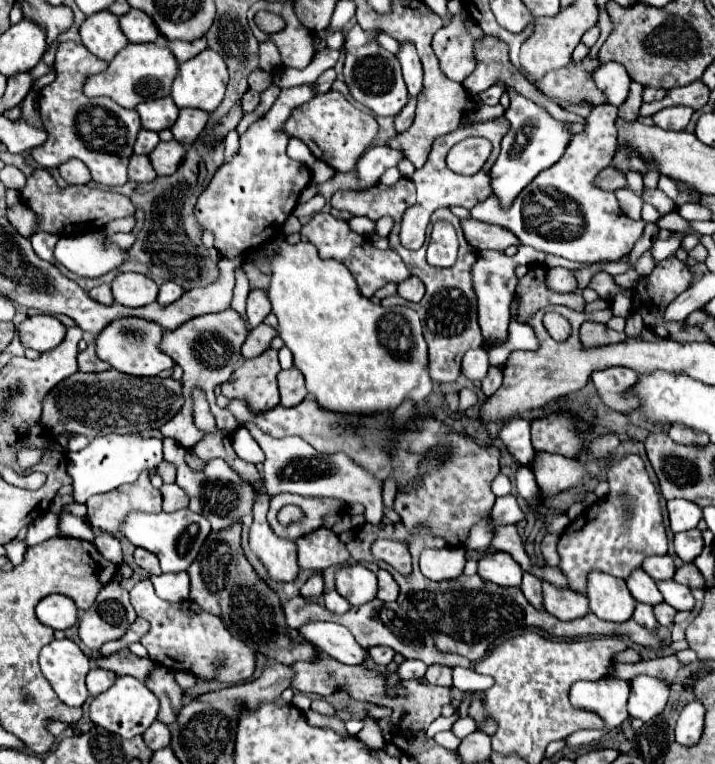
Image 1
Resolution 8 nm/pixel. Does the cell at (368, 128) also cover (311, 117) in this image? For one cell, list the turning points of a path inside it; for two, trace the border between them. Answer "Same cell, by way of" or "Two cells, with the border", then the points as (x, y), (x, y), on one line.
Same cell, by way of (362, 135), (329, 120), (315, 118)

